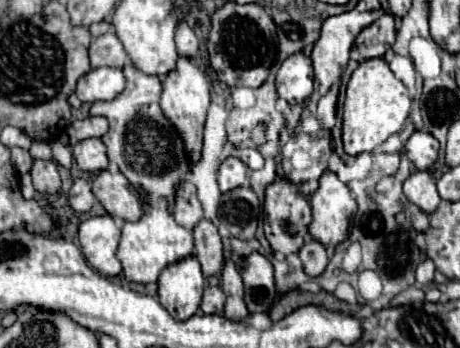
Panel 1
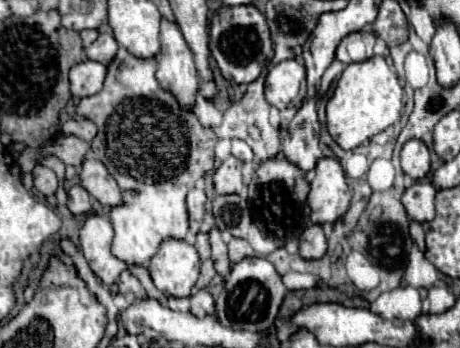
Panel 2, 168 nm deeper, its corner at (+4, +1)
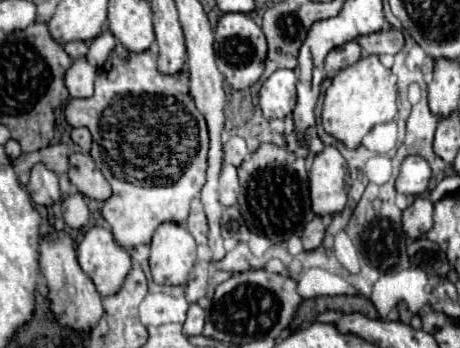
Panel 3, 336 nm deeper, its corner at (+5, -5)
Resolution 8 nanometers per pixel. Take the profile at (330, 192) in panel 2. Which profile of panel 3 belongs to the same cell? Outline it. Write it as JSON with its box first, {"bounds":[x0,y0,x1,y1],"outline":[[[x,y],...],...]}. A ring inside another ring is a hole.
{"bounds":[309,146,347,216],"outline":[[[325,146],[309,170],[311,206],[317,216],[341,212],[347,202],[345,158],[335,146]]]}

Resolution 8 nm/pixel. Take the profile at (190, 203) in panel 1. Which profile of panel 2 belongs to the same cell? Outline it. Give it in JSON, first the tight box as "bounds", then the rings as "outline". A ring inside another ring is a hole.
{"bounds":[186,188,204,234],"outline":[[[198,188],[190,190],[186,196],[186,208],[190,218],[190,234],[196,234],[204,218],[204,190],[198,190]]]}

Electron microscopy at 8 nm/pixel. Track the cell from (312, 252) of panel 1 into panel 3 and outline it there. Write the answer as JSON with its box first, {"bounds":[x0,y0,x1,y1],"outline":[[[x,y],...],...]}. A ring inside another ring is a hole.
{"bounds":[301,216,325,250],"outline":[[[315,216],[303,230],[301,238],[303,238],[303,248],[305,250],[315,250],[317,246],[321,246],[323,242],[323,234],[325,234],[325,226],[321,216]]]}

